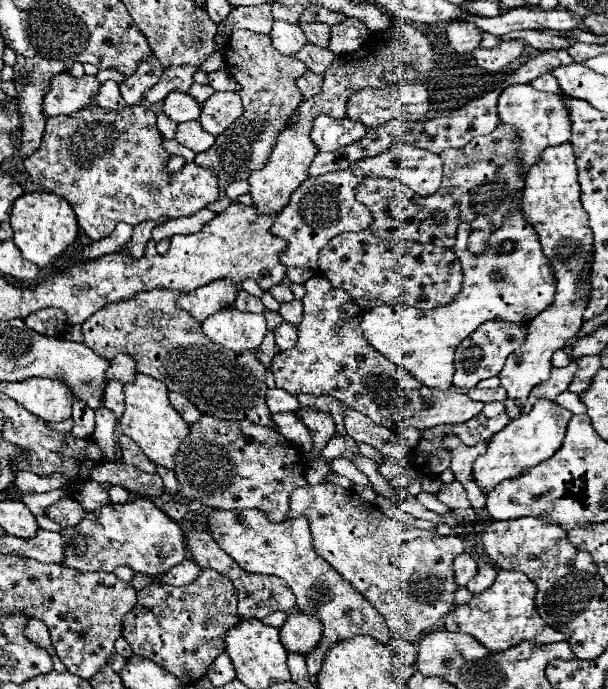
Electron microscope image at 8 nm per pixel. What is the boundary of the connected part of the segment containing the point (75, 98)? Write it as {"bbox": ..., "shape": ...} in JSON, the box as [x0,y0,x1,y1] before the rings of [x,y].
{"bbox":[42,71,100,117],"shape":[[[62,71],[52,77],[48,93],[42,101],[44,117],[56,117],[60,113],[76,113],[94,103],[94,97],[100,91],[100,81],[90,75],[72,77],[68,71]]]}

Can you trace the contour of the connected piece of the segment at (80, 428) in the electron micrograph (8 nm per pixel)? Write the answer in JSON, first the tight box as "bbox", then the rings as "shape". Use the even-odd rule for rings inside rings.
{"bbox":[72,400,94,437],"shape":[[[73,400],[72,403],[72,419],[74,419],[74,427],[72,427],[72,435],[76,437],[84,437],[84,435],[92,435],[94,431],[94,411],[82,401]]]}

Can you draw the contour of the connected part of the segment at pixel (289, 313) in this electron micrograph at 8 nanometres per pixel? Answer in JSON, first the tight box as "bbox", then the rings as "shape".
{"bbox":[280,299,302,325],"shape":[[[294,299],[294,301],[282,303],[280,305],[280,315],[282,315],[284,321],[294,323],[294,325],[300,325],[300,321],[302,321],[302,301]]]}

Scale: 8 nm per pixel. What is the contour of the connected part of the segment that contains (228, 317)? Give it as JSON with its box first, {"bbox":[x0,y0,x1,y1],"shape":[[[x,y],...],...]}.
{"bbox":[202,307,266,351],"shape":[[[228,307],[216,315],[210,315],[202,323],[202,331],[214,343],[220,343],[232,351],[258,349],[266,333],[266,319],[262,313],[246,313],[236,307]]]}

